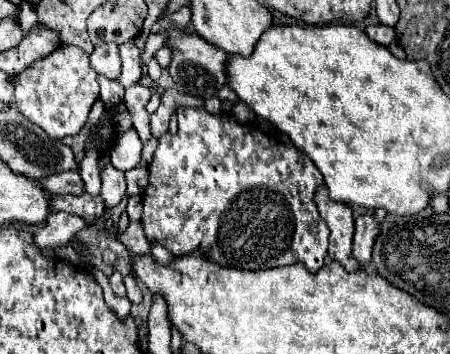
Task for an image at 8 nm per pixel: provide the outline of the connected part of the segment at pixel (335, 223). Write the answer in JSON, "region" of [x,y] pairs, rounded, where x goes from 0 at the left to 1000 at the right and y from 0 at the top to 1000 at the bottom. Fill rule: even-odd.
{"region":[[[711,525],[698,554],[716,621],[733,644],[733,695],[729,723],[756,740],[773,768],[796,763],[796,740],[782,723],[782,667],[787,667],[787,610],[778,582],[733,565],[729,531]]]}

